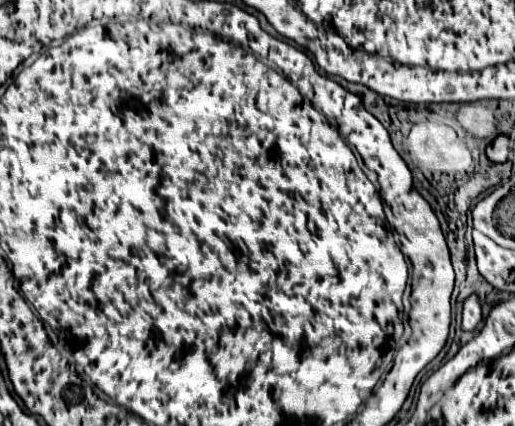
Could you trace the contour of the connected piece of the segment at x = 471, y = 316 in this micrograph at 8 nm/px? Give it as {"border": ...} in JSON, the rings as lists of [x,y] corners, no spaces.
{"border":[[[472,294],[472,296],[468,296],[468,300],[464,302],[464,312],[462,312],[462,330],[466,330],[466,332],[476,330],[476,326],[478,326],[480,320],[482,320],[480,304],[478,304],[478,298]]]}

